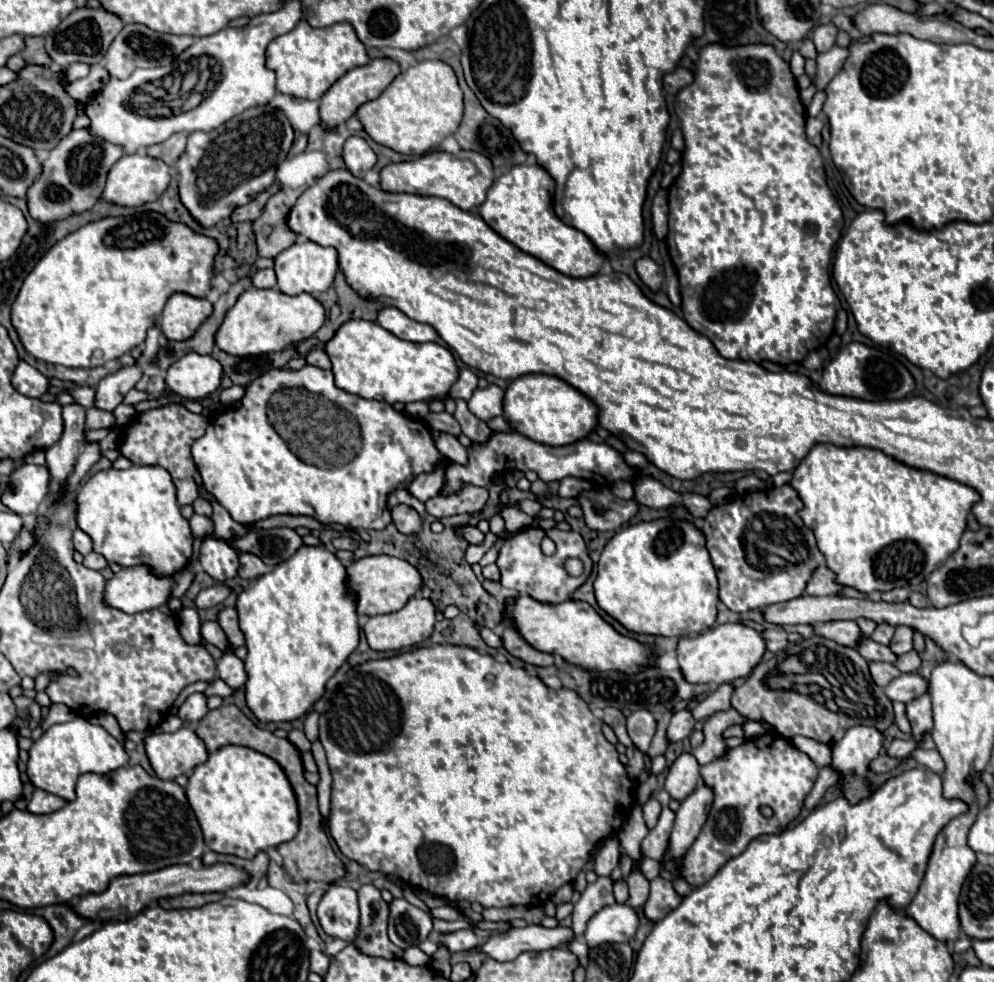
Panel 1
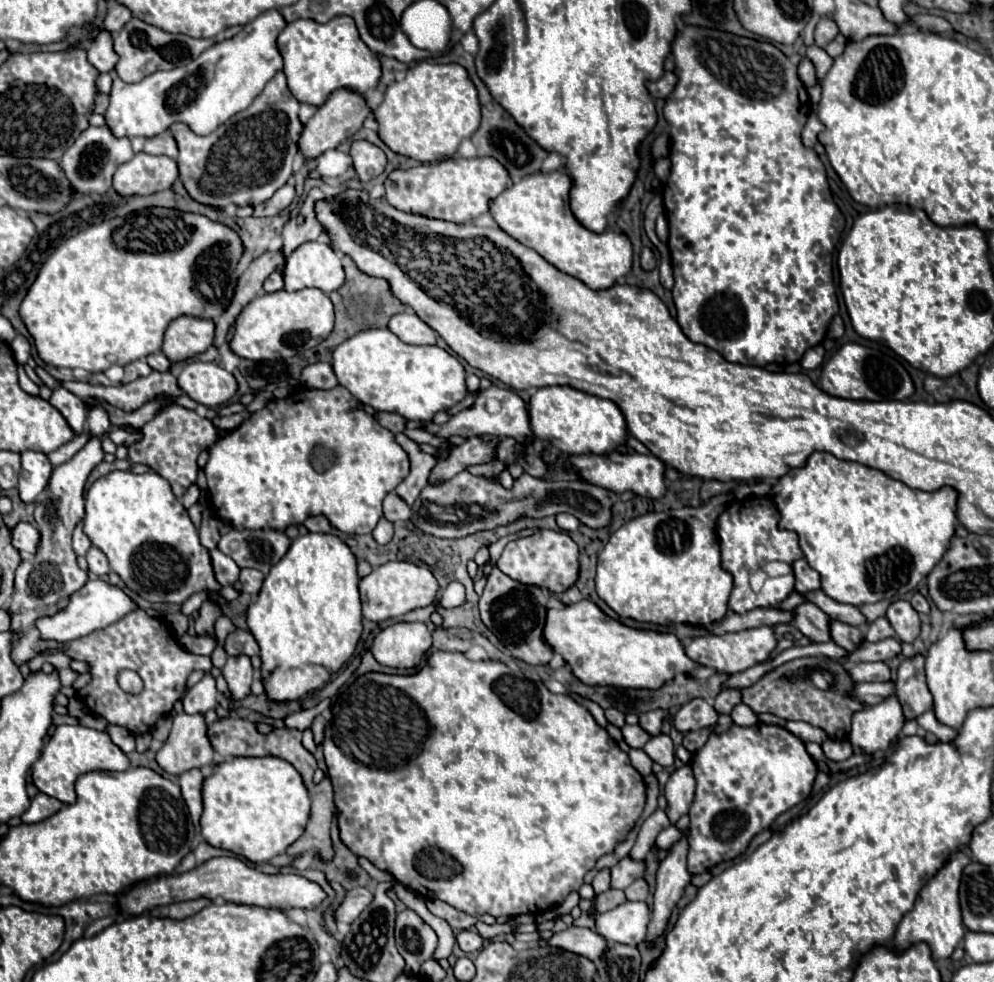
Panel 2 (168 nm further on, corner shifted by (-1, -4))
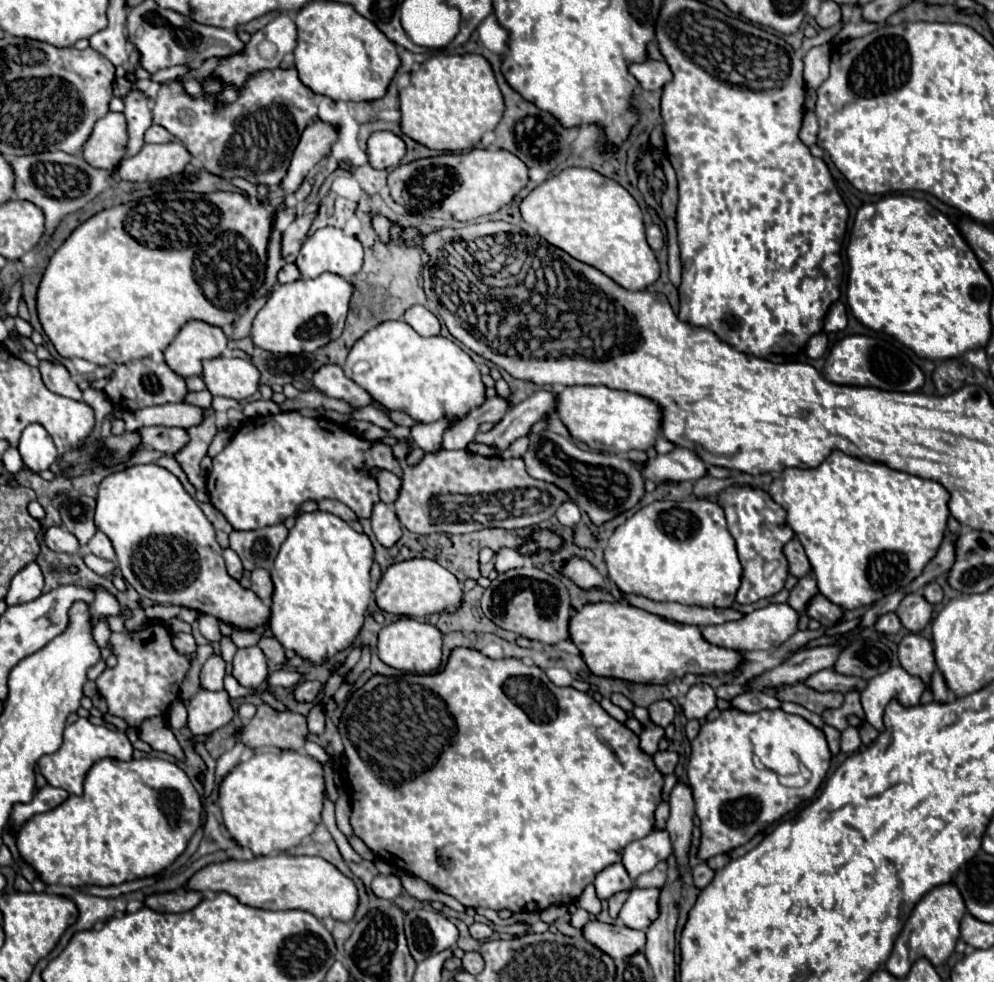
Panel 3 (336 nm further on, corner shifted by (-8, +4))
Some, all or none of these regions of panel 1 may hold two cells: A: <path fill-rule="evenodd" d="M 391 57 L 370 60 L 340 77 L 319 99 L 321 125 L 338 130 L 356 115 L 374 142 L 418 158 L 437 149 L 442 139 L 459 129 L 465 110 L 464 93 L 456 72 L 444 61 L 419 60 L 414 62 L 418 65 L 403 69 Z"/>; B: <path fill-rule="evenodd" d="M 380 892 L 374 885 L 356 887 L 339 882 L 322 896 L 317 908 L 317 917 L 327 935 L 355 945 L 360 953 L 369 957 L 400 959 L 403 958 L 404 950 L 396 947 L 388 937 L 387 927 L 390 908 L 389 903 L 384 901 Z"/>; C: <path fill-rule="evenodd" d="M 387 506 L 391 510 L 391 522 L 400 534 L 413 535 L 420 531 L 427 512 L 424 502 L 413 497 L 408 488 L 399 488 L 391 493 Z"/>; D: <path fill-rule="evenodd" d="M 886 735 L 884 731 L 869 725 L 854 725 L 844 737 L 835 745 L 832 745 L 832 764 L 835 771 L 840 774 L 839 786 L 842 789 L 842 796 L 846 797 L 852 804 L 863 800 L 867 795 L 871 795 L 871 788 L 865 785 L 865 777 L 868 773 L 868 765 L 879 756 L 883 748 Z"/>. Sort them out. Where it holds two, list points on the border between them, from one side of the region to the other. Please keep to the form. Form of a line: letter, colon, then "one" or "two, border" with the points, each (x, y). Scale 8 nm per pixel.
A: two, border (402, 68), (383, 91), (372, 100), (365, 102), (356, 111), (356, 114)
B: two, border (357, 887), (358, 928), (351, 943)
C: two, border (391, 510), (398, 503), (409, 504), (422, 520)
D: one

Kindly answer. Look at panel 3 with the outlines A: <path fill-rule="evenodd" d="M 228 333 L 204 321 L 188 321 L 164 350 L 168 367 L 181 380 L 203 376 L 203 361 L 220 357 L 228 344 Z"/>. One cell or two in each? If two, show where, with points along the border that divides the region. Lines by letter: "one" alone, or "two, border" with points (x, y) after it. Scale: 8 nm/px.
A: one

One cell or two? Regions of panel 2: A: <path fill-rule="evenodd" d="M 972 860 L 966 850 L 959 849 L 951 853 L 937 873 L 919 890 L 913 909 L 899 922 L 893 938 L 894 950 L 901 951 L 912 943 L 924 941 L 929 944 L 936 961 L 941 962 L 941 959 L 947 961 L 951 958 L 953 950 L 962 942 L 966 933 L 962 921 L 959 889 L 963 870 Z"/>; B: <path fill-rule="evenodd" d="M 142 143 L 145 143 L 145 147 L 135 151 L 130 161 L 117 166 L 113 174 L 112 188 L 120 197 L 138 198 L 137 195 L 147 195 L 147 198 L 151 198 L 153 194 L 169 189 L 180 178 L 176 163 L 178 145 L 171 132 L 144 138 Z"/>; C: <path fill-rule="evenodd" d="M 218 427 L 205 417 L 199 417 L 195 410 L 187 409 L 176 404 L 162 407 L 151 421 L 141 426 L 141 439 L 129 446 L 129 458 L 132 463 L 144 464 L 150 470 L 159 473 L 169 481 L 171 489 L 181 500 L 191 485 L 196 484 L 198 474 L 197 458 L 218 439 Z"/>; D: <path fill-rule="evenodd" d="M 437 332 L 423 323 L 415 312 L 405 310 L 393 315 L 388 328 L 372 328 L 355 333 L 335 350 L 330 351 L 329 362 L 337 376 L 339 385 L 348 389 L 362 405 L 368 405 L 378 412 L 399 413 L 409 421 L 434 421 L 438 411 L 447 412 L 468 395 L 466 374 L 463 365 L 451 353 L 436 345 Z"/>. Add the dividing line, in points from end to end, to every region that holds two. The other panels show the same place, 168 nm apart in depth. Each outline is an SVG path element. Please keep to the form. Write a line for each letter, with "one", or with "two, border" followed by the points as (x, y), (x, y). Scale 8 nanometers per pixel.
A: one
B: two, border (140, 150), (154, 155), (165, 154), (175, 160)
C: one
D: two, border (388, 327), (404, 342), (409, 344), (435, 345)

